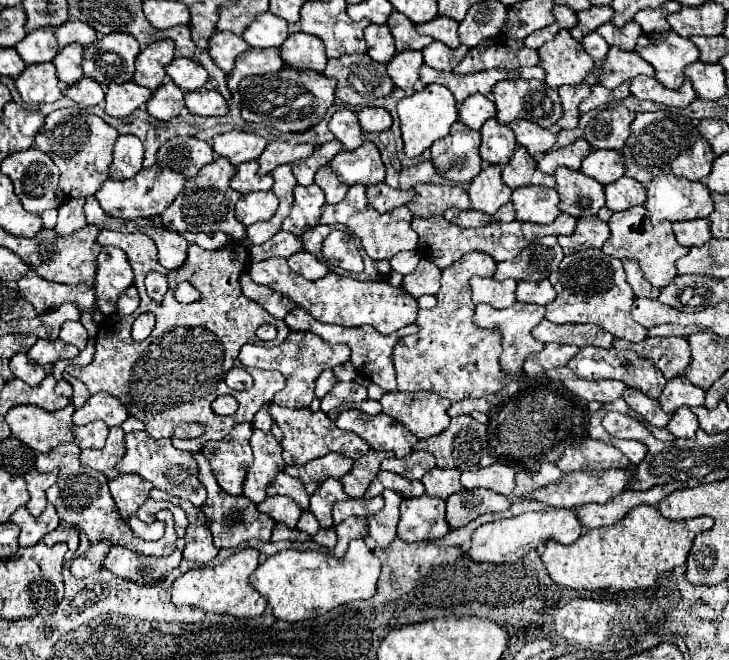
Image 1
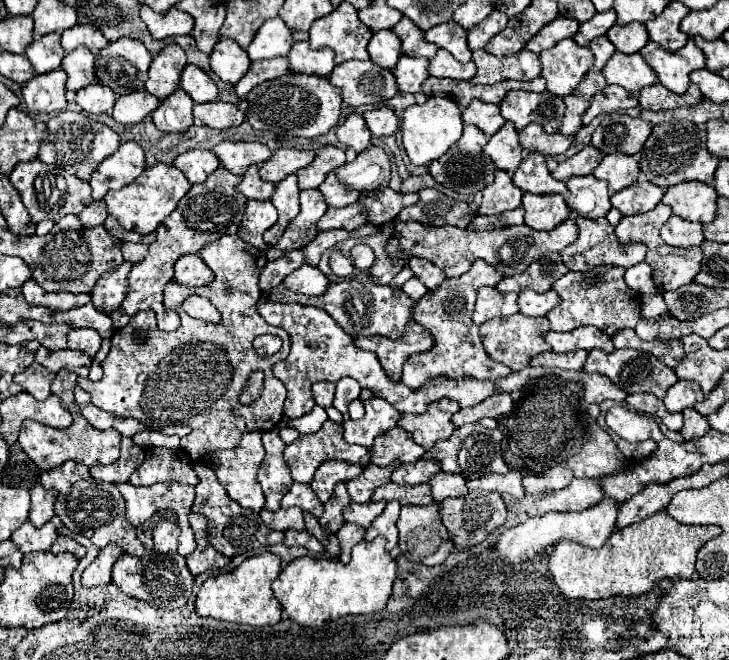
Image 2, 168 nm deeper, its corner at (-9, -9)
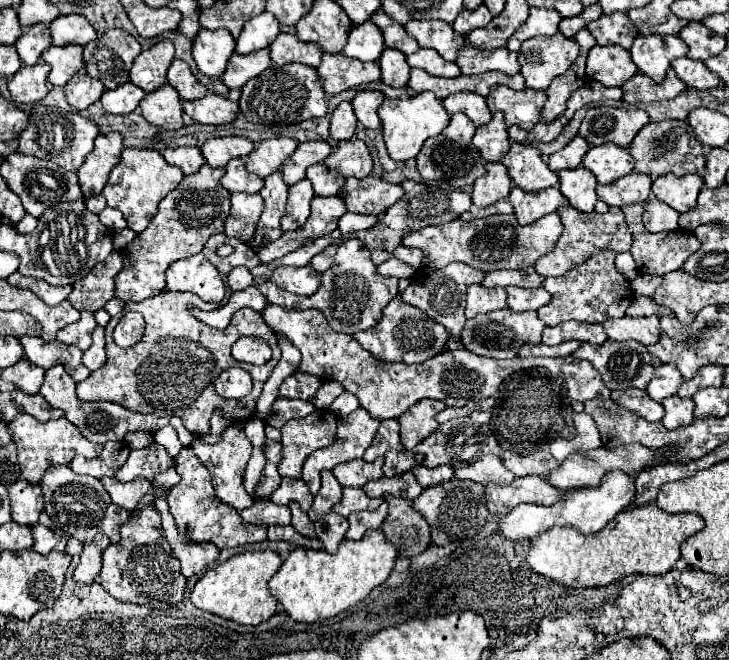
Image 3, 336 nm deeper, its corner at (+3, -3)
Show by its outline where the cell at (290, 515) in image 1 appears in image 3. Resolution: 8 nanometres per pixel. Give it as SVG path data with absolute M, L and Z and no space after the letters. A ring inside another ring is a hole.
M254 501L254 505L244 509L240 517L250 525L290 525L288 505L276 505L272 501Z

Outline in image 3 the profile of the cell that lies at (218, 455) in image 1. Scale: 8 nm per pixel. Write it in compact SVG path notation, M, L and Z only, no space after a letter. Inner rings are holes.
M226 429L222 433L222 441L220 443L214 443L214 445L208 445L208 443L202 443L200 439L194 439L194 443L190 445L194 449L194 453L198 455L198 459L202 461L202 465L210 471L212 475L212 483L214 483L214 489L216 489L216 497L242 511L246 507L250 507L254 503L254 499L246 493L244 485L242 485L242 477L244 477L244 469L246 469L246 463L252 455L252 445L248 441L248 437L244 435L242 429Z

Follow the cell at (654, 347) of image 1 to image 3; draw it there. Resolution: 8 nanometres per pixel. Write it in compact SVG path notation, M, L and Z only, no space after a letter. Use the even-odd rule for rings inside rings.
M620 317L608 319L602 323L608 337L614 341L634 339L642 345L654 345L660 337L660 323L658 317Z

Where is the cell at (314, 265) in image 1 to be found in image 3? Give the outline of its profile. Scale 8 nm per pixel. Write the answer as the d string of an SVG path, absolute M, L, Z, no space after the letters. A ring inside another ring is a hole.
M310 265L276 267L270 281L296 295L314 295L320 287L320 273L314 271Z

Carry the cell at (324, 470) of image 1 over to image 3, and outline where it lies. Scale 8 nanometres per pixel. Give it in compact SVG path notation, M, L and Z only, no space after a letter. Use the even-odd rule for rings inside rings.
M360 407L354 413L340 419L336 443L314 451L304 461L302 481L310 487L313 495L316 495L320 489L318 486L320 471L332 469L338 463L346 463L346 461L362 457L362 453L372 443L372 437L376 435L378 425L380 425L380 421L376 421L374 417L368 417L368 411L360 409Z

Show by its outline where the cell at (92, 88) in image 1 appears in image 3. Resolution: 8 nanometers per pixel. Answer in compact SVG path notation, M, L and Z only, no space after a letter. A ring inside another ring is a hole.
M78 73L76 77L72 77L72 81L64 85L66 101L78 111L96 103L102 97L102 93L104 93L102 81L88 77L86 73Z

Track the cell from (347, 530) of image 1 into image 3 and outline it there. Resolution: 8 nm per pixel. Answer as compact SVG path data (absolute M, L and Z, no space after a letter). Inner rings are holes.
M330 511L328 515L324 515L314 523L314 529L318 539L324 543L324 549L328 553L336 553L338 543L344 539L344 533L348 529L348 521L342 515Z

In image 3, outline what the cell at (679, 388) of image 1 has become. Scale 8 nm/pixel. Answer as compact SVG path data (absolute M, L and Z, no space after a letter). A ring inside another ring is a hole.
M664 363L656 369L652 381L648 383L646 391L648 395L654 399L654 401L662 401L670 395L676 395L678 393L678 387L680 383L684 381L684 377L680 375L680 371L676 369L676 365L672 363Z

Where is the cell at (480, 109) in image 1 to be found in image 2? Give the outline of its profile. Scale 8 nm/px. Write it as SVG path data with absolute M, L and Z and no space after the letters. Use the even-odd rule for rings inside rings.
M472 101L464 113L462 113L462 119L464 123L468 125L476 125L478 129L482 129L488 137L494 135L502 123L504 123L504 117L500 115L500 109L498 105L492 105L492 103L482 103L482 101Z

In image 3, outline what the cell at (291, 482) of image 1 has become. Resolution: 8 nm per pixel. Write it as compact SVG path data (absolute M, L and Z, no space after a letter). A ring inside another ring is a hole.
M284 477L282 483L280 483L280 487L270 495L270 499L274 503L280 503L280 505L288 505L290 501L296 501L302 511L308 511L310 505L312 505L314 495L310 493L308 485L302 479Z

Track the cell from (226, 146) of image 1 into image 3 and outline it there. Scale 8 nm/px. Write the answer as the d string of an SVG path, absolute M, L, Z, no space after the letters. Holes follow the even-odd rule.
M210 137L200 149L210 167L226 167L230 159L246 157L254 149L254 143L246 137Z

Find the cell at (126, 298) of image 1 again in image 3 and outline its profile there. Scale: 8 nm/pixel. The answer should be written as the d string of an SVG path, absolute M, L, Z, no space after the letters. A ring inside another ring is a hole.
M202 165L198 173L188 175L180 185L170 191L158 207L154 221L146 231L138 233L132 243L128 243L120 255L124 261L122 271L116 275L116 297L124 303L138 303L164 291L164 271L178 259L192 257L200 253L210 235L224 231L224 217L230 213L230 193L220 185L224 169L212 169Z

